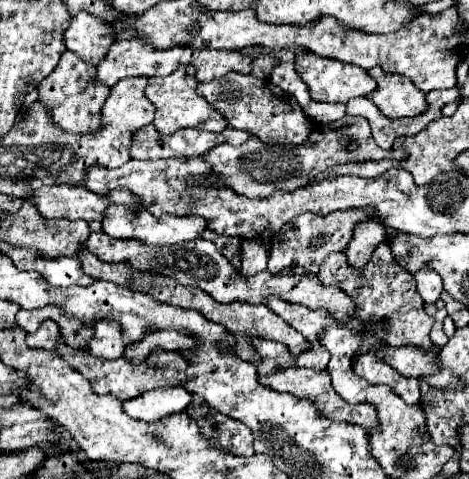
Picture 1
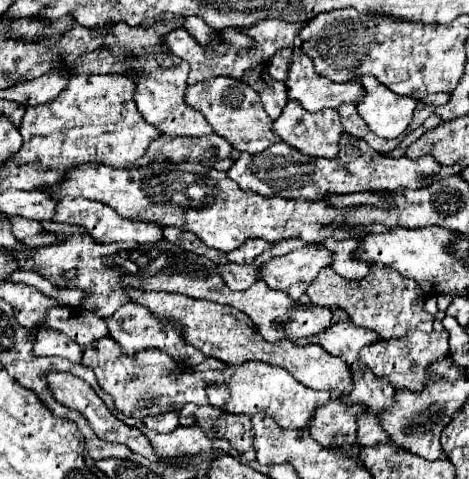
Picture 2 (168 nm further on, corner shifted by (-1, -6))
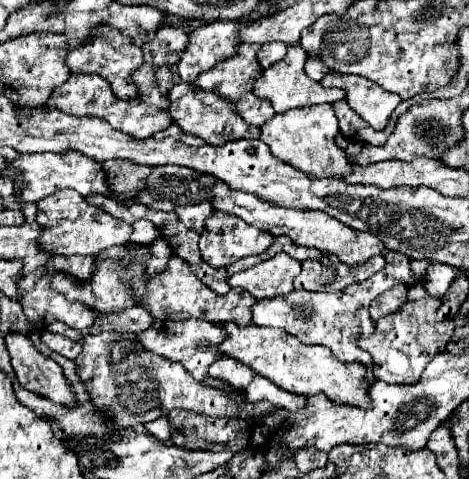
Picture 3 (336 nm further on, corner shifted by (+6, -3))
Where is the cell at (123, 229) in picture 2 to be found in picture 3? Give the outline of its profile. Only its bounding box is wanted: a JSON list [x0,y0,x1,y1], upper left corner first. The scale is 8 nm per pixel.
[36,190,132,256]

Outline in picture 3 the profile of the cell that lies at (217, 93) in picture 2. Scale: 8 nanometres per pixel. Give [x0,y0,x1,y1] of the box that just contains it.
[168,82,260,146]

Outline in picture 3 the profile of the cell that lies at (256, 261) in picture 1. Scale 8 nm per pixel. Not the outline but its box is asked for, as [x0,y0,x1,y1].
[200,212,274,266]

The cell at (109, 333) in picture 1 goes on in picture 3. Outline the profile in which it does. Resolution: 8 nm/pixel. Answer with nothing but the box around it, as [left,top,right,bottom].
[138,320,224,380]

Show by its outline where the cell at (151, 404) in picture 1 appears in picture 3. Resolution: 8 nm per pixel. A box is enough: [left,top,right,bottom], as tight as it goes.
[146,418,170,442]

